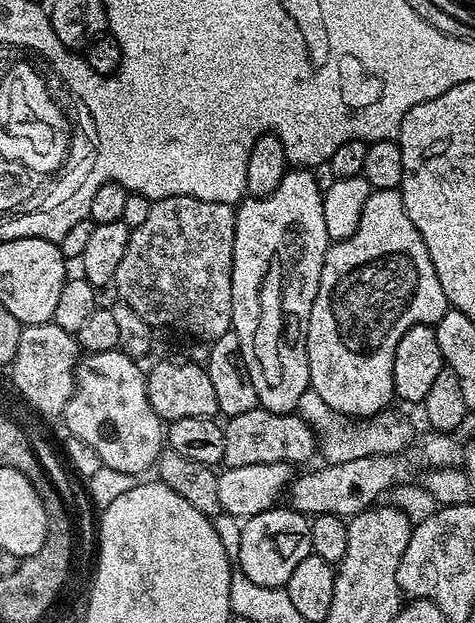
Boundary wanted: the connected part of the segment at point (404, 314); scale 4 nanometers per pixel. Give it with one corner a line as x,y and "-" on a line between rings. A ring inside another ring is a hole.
375,189
370,194
368,203
364,203
364,215
360,215
360,225
348,239
336,241
326,248
324,267
320,271
320,287
316,291
316,299
312,303
312,315
308,319
306,332
306,350
308,351
308,371
310,372
310,388
328,403
328,407
341,413
347,419
371,419
377,417
387,408
389,401
395,400
394,384
392,383
392,359
396,355
396,343
404,339
404,331
414,325
435,326
446,314
448,302
444,295
444,287
440,287
440,279
436,275
436,267
432,267
432,255
428,255
428,247
416,231
412,219
408,219
408,211
404,211
404,199
398,189

